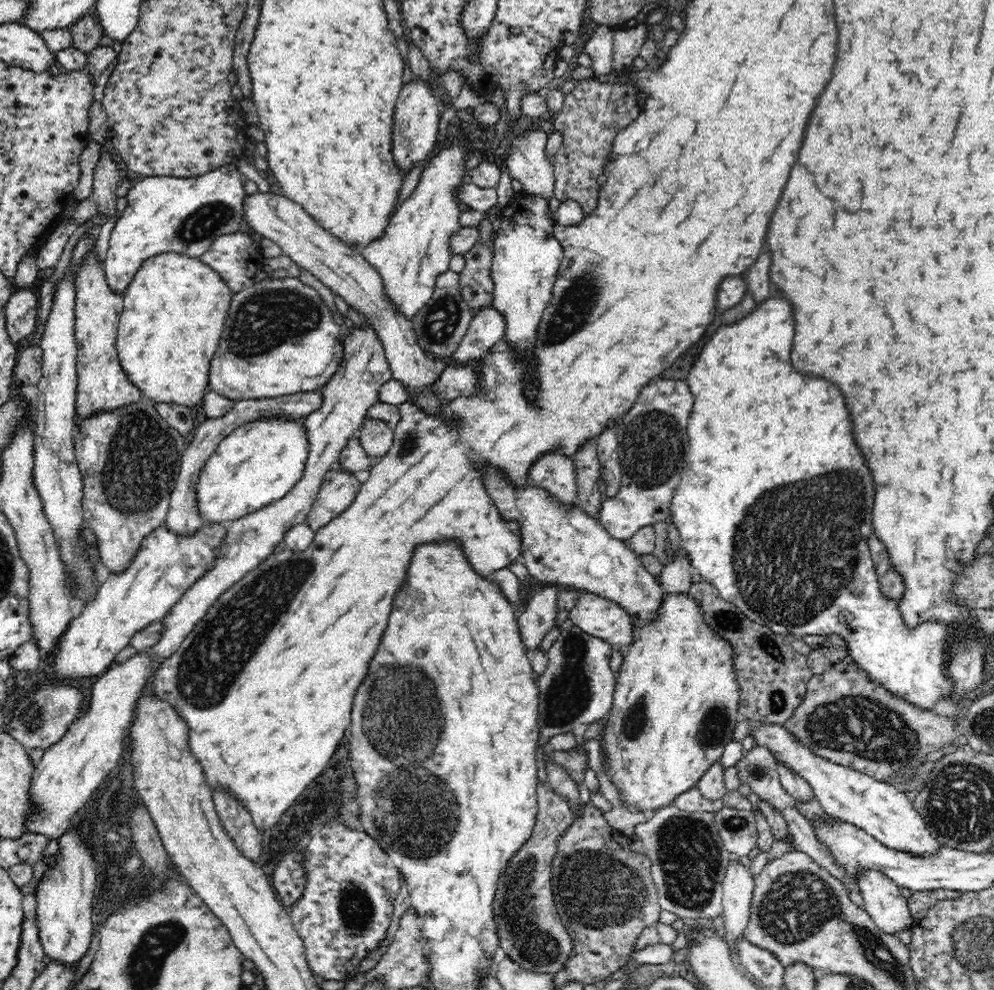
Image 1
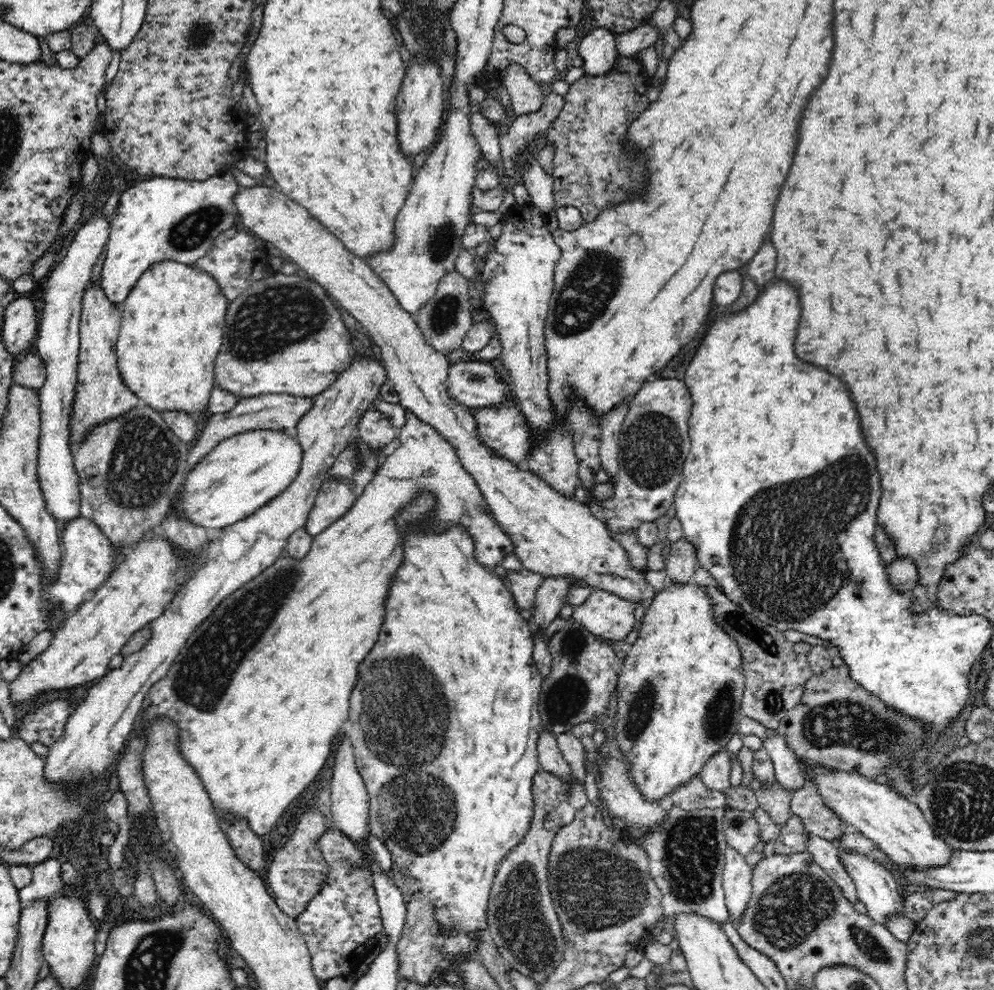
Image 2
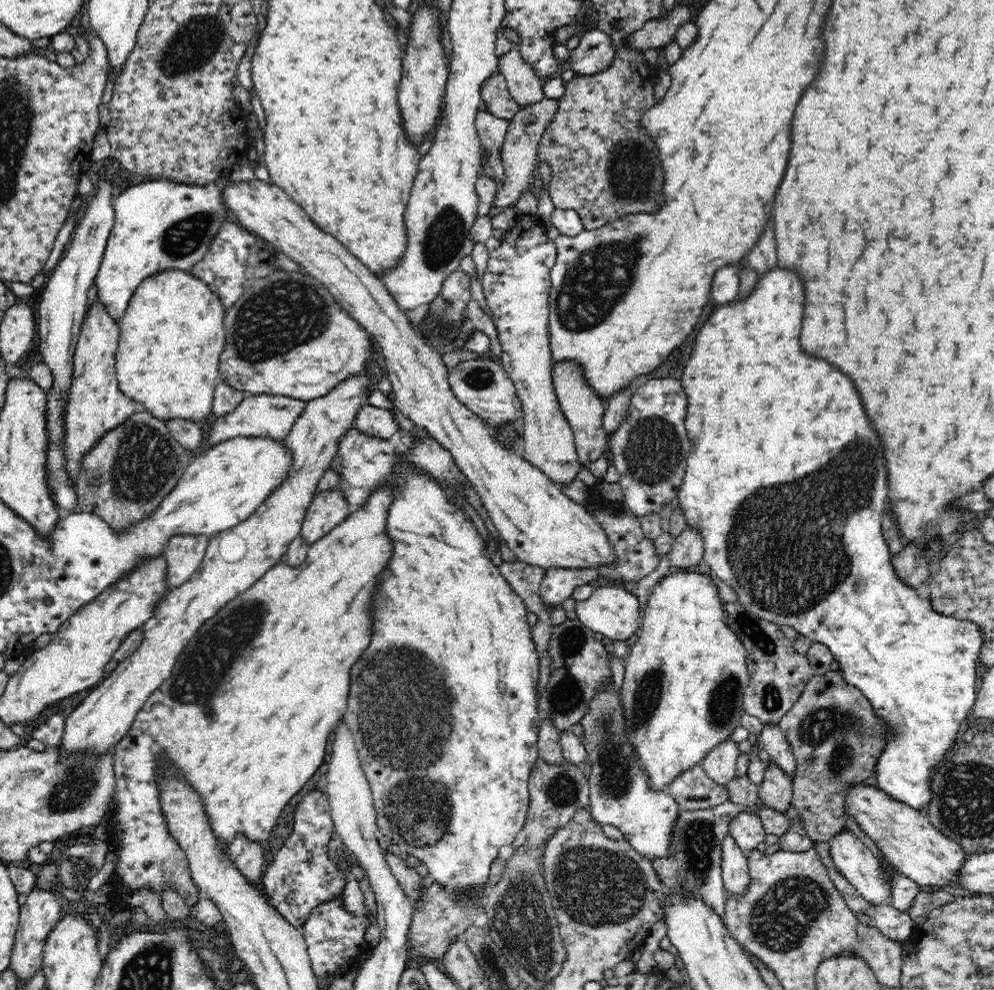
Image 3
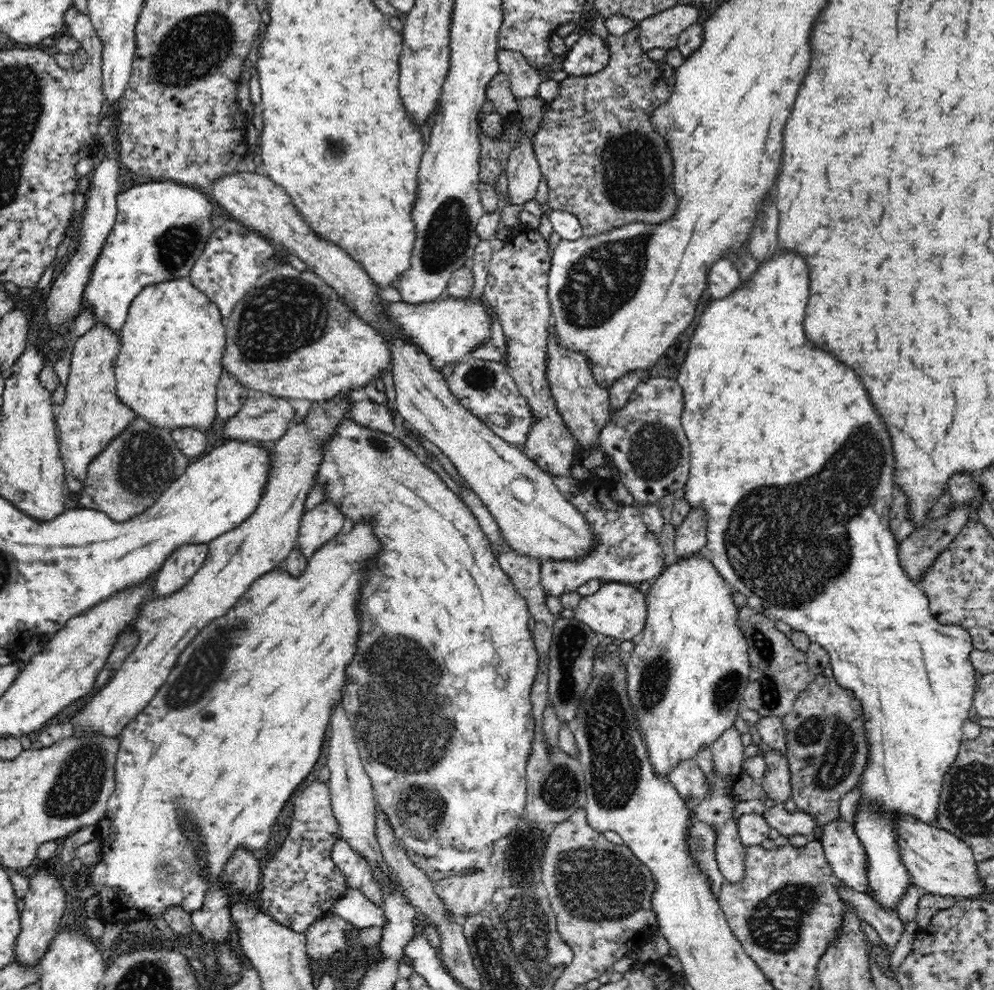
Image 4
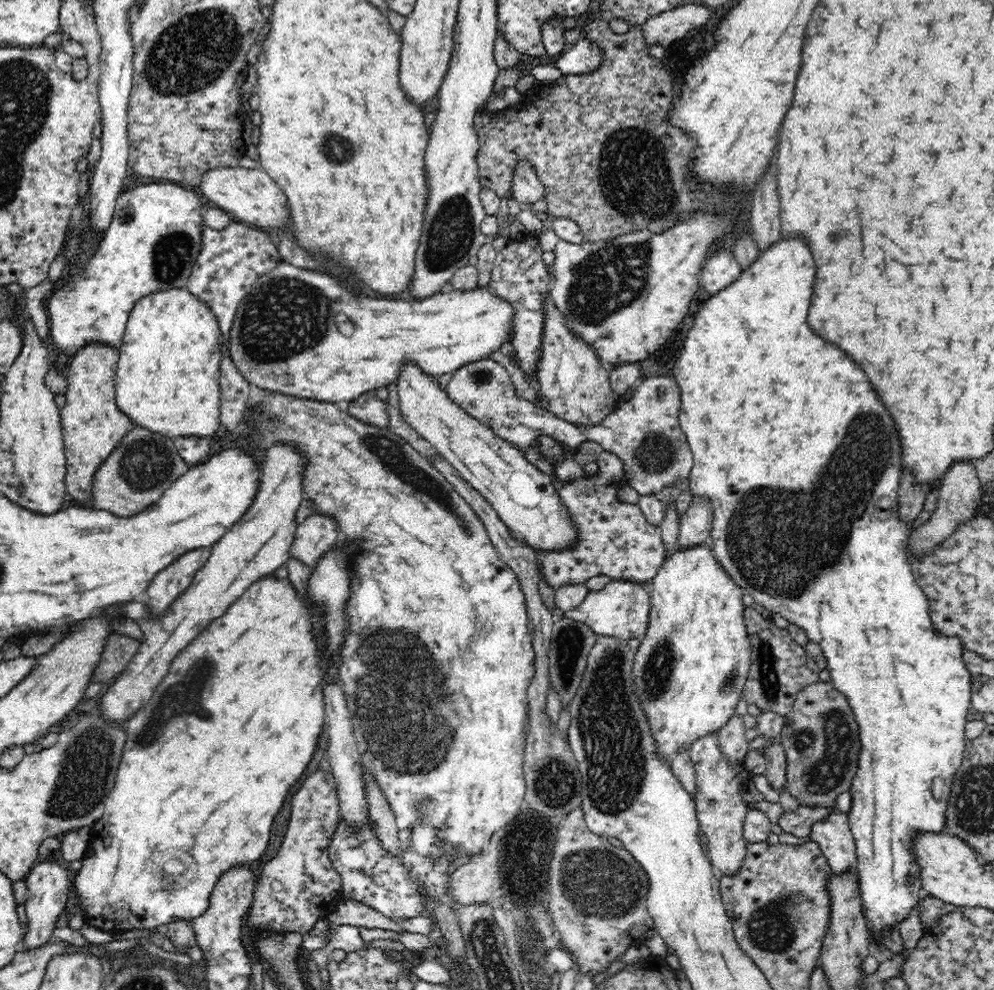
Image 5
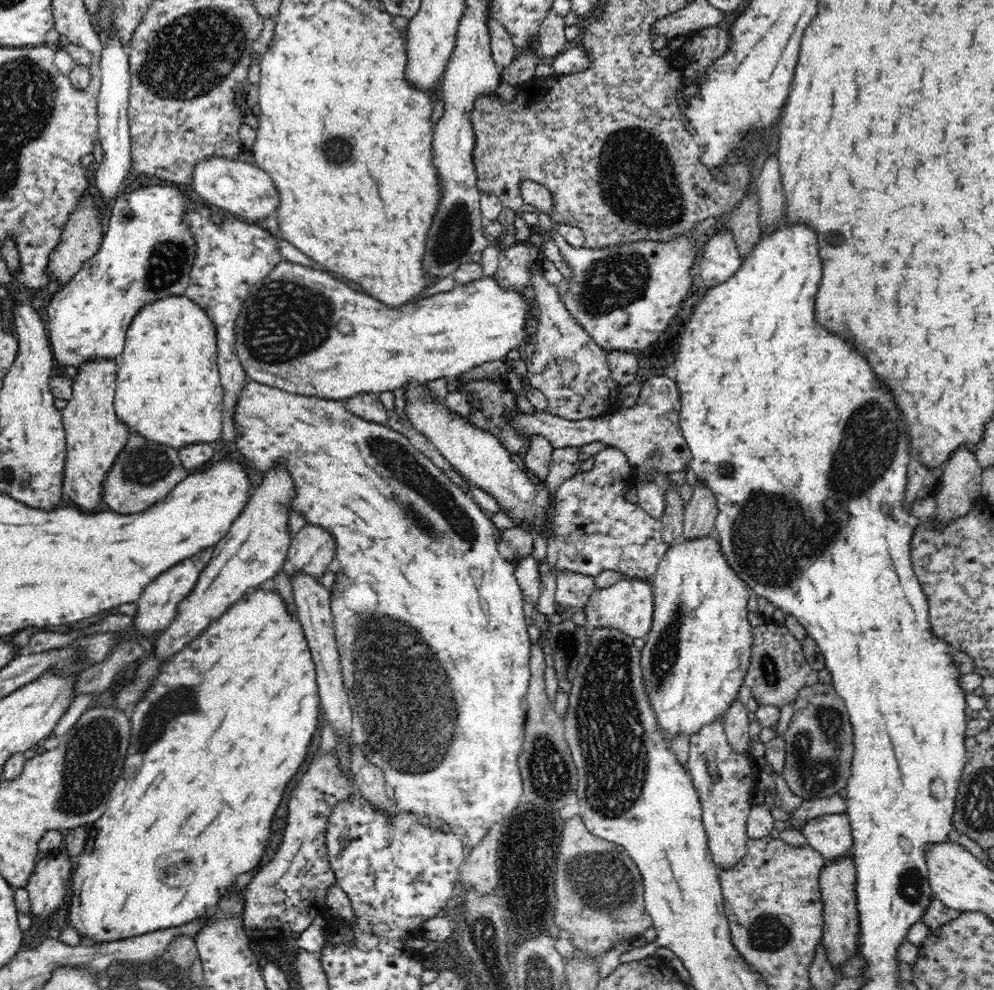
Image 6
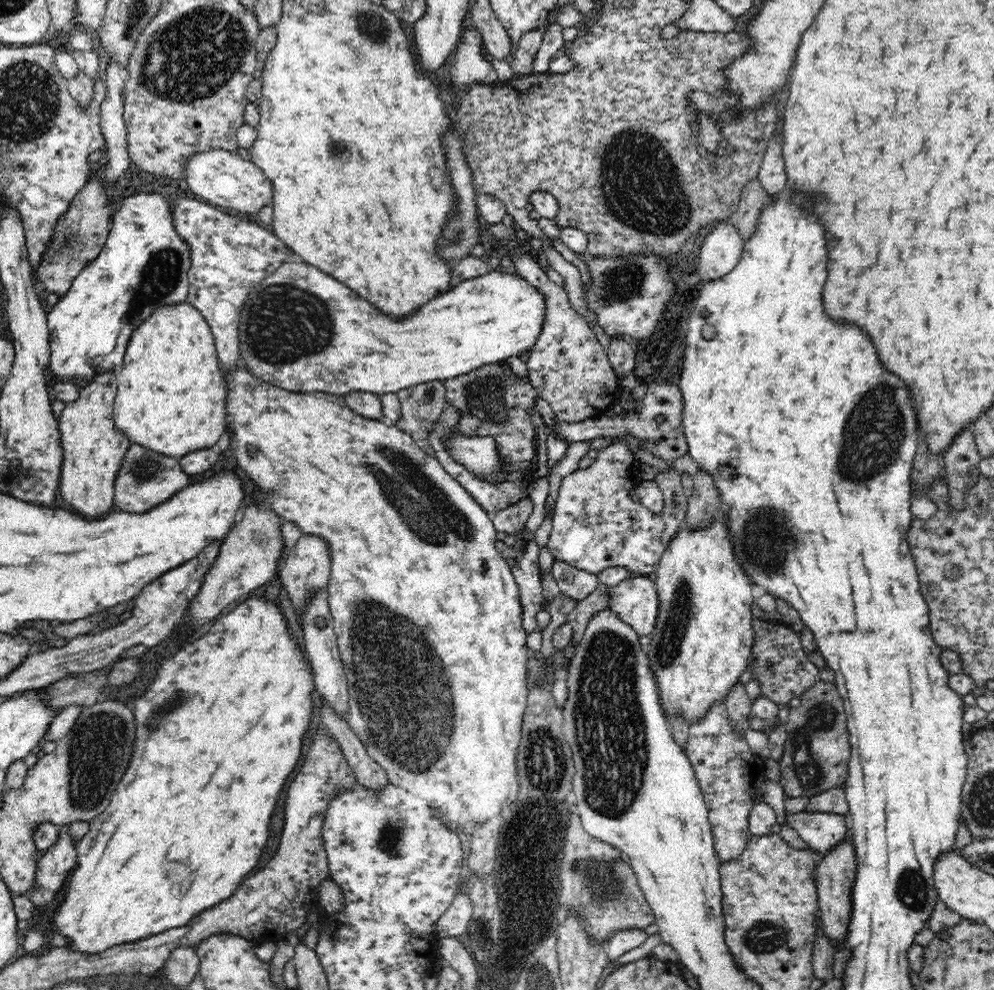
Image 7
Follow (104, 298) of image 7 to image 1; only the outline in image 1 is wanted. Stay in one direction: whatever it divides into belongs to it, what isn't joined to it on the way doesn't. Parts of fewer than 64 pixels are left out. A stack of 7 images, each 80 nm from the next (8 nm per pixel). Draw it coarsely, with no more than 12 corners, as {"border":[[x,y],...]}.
{"border":[[235,164],[146,177],[103,262],[123,294],[162,252],[201,257],[244,218]]}

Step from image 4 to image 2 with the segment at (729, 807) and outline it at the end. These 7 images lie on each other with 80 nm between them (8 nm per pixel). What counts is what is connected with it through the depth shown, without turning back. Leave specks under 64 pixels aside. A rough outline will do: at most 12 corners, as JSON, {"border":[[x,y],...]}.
{"border":[[728,846],[723,890],[734,926],[752,896],[753,867]]}

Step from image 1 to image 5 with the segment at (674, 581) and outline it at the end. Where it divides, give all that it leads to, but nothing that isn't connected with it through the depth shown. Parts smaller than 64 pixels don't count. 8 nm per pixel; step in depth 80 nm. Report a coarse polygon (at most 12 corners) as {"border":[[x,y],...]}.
{"border":[[693,496],[680,519],[678,546],[709,543],[712,507]]}

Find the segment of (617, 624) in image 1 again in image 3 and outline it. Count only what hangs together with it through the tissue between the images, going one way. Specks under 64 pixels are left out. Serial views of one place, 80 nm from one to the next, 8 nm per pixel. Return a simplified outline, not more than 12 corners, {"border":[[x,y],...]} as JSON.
{"border":[[596,585],[575,606],[599,637],[640,630],[640,602],[618,585]]}

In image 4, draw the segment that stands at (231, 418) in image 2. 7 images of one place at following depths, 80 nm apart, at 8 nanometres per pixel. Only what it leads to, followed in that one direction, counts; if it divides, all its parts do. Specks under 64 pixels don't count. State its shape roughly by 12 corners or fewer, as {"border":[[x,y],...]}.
{"border":[[282,397],[248,398],[221,438],[271,443],[296,410]]}

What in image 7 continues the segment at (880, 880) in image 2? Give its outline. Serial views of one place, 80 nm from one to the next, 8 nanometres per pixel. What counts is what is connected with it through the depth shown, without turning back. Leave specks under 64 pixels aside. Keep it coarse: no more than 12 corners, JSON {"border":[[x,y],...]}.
{"border":[[786,813],[800,838],[826,854],[849,834],[848,817]]}

